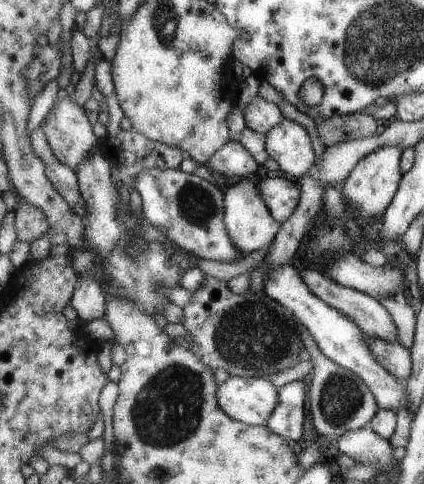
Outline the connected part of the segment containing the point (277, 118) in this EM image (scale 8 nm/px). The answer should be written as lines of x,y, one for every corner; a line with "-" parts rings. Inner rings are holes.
256,96
249,105
244,108
247,126
260,132
268,134
275,126
283,122
283,112
277,104
267,102
265,98

